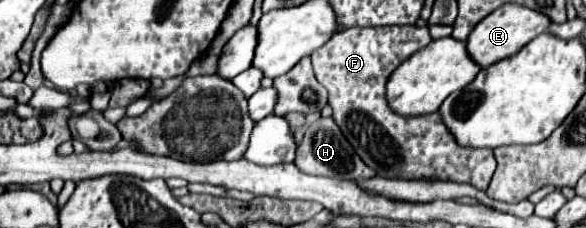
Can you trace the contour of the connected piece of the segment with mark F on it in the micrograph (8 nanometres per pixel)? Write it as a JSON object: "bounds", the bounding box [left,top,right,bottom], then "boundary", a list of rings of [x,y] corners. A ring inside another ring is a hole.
{"bounds":[311,27,497,191],"boundary":[[[351,27],[335,33],[323,49],[317,49],[311,55],[313,73],[329,91],[333,121],[353,145],[355,153],[365,161],[365,165],[375,169],[377,175],[403,179],[449,179],[469,183],[485,191],[497,165],[493,149],[461,147],[437,111],[405,117],[391,111],[387,105],[385,83],[389,81],[389,75],[407,57],[429,43],[431,35],[427,27]]]}

